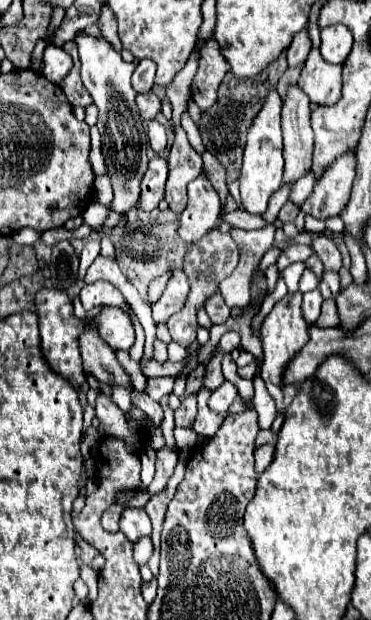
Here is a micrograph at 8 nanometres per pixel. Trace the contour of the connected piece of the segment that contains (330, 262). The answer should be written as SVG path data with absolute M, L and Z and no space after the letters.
M319 236L311 246L313 246L315 254L319 256L319 260L323 262L325 270L333 270L333 272L341 270L341 254L339 254L337 246L329 238Z

